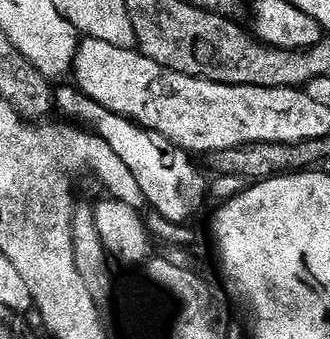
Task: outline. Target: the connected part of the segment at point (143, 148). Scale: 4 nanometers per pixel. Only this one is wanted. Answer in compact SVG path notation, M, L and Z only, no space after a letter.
M69 85L69 87L58 87L54 93L54 103L59 111L61 109L64 114L78 119L76 120L77 122L83 123L82 121L84 121L86 123L83 124L86 125L92 125L88 123L98 123L96 133L110 145L110 149L114 150L114 153L116 153L123 163L130 168L130 173L137 178L138 185L142 188L145 202L150 207L152 205L152 209L157 214L163 216L163 218L177 224L185 224L188 221L186 219L197 211L203 201L205 203L207 200L208 179L207 177L205 178L190 161L191 156L189 154L181 151L177 152L176 164L166 164L164 155L158 147L159 142L149 132L145 131L143 127L137 126L132 120L122 118L121 115L116 115L112 111L106 110L104 106L98 105L92 98L88 98L82 94L79 88L75 86Z

